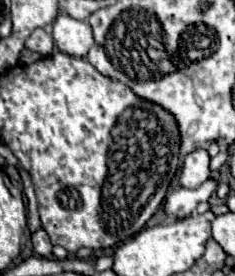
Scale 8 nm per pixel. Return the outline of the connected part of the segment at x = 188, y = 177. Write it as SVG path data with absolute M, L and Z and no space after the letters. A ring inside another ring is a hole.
M197 149L197 151L189 153L183 161L179 183L183 187L199 187L205 179L211 177L209 161L211 161L211 157L205 149Z

